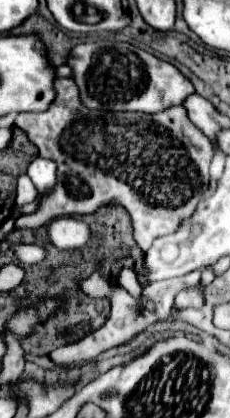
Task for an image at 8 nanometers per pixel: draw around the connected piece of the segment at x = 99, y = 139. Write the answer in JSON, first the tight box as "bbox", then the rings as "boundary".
{"bbox":[16,79,214,251],"boundary":[[[72,79],[54,81],[56,99],[44,113],[18,113],[16,127],[28,133],[30,141],[38,147],[40,155],[52,159],[58,167],[58,183],[42,195],[40,205],[34,213],[22,215],[16,219],[16,227],[42,227],[58,217],[76,217],[90,215],[100,205],[120,203],[128,209],[134,227],[134,239],[142,251],[148,251],[154,239],[178,231],[182,219],[194,215],[196,205],[208,189],[208,167],[214,157],[212,141],[196,129],[182,105],[168,107],[166,111],[148,115],[148,113],[112,113],[112,111],[90,111],[82,107],[78,97],[78,87]]]}

